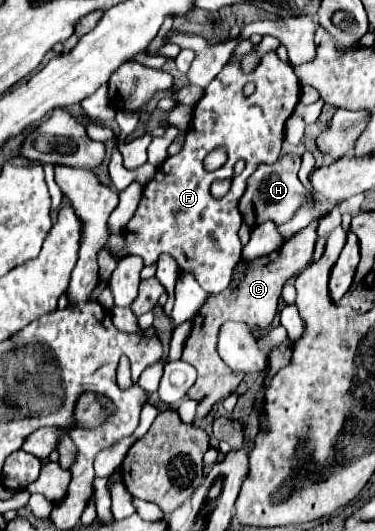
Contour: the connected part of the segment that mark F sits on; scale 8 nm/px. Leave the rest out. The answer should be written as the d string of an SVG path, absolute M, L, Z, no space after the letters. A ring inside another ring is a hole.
M240 40L234 50L236 62L226 64L204 90L204 96L194 108L184 148L176 156L166 158L156 170L156 176L144 186L144 196L134 218L126 224L126 248L122 250L126 256L136 254L144 258L144 264L154 264L162 252L168 252L180 262L176 256L178 250L188 260L188 270L196 276L198 284L210 294L230 286L232 270L240 262L242 244L238 228L242 216L238 212L238 200L242 190L246 190L246 178L254 174L258 164L273 164L278 160L284 140L284 122L300 96L300 82L294 68L282 62L276 52L268 52L250 74L242 72L240 58L250 48L250 40ZM248 82L254 82L256 90L244 96L244 86ZM218 146L226 148L228 160L218 170L210 172L204 168L204 158ZM240 164L242 168L238 170ZM222 178L232 180L230 192L222 198L214 198L210 185Z

